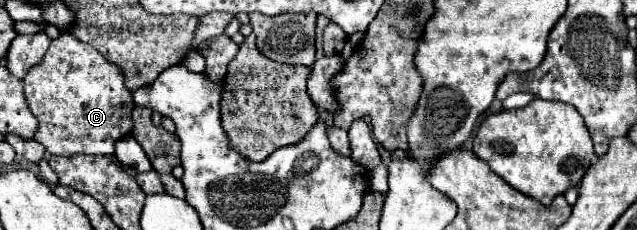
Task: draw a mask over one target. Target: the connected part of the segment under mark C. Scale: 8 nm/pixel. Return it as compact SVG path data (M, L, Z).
M69 34L51 42L43 62L31 68L23 84L27 104L39 120L35 140L51 154L113 154L113 144L133 130L131 110L135 104L123 84L121 68Z

